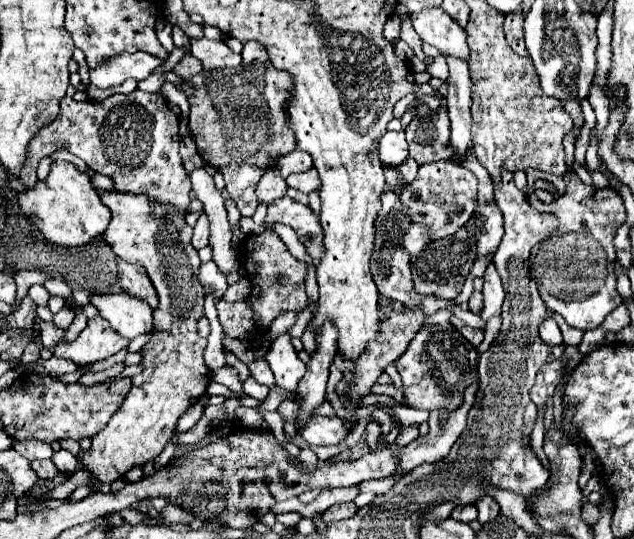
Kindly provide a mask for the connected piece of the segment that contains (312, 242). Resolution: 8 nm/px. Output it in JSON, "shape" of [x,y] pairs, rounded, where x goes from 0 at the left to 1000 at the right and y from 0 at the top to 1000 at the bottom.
{"shape":[[[454,364],[429,375],[423,382],[423,401],[420,412],[442,412],[451,419],[461,419],[464,430],[470,434],[470,442],[476,445],[476,453],[483,456],[486,471],[498,482],[508,479],[508,468],[514,464],[508,445],[511,445],[511,430],[505,419],[502,401],[489,390],[489,382],[479,382]]]}

